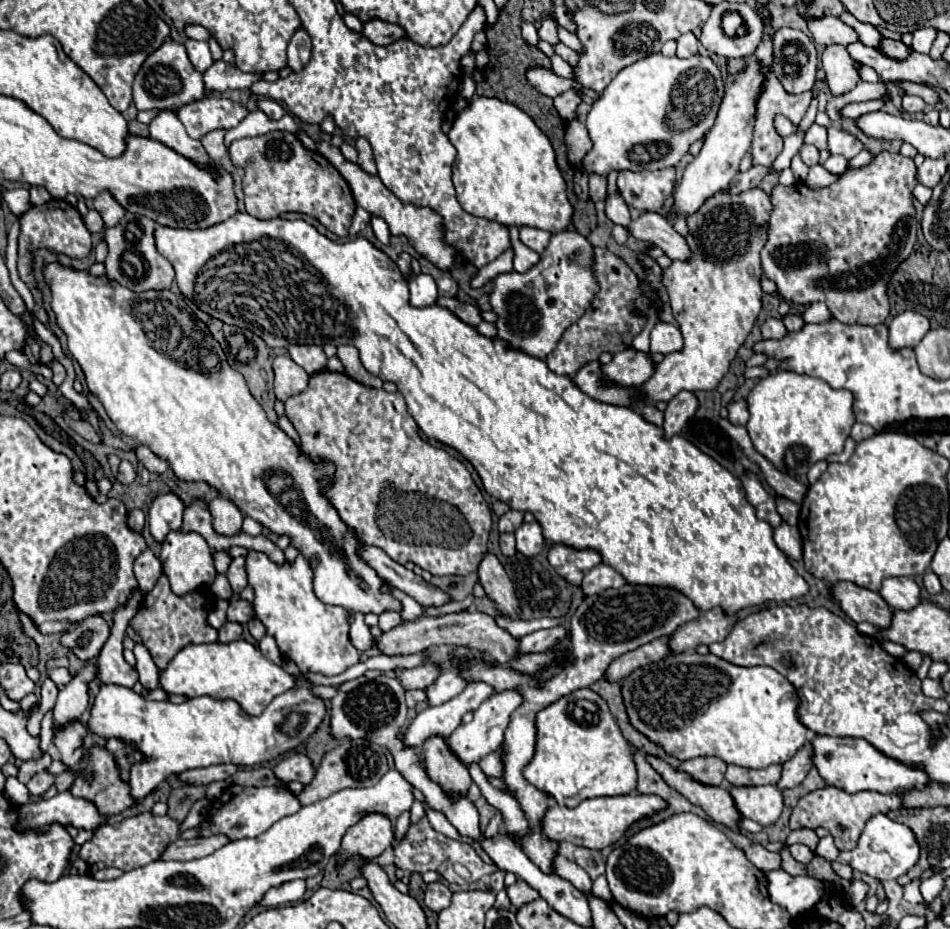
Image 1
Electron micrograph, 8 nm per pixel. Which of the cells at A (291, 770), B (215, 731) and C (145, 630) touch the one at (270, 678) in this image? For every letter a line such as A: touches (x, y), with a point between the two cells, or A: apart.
A: apart
B: touches (240, 704)
C: touches (183, 648)

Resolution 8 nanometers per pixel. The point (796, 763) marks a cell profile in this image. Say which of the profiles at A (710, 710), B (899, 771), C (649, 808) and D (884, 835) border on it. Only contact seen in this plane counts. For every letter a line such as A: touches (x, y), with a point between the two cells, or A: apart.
A: touches (794, 755)
B: touches (813, 752)
C: apart
D: apart

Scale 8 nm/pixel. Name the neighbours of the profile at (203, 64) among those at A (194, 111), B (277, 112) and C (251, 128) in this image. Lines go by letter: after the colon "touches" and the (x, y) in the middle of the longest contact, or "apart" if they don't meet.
A: apart
B: apart
C: apart

